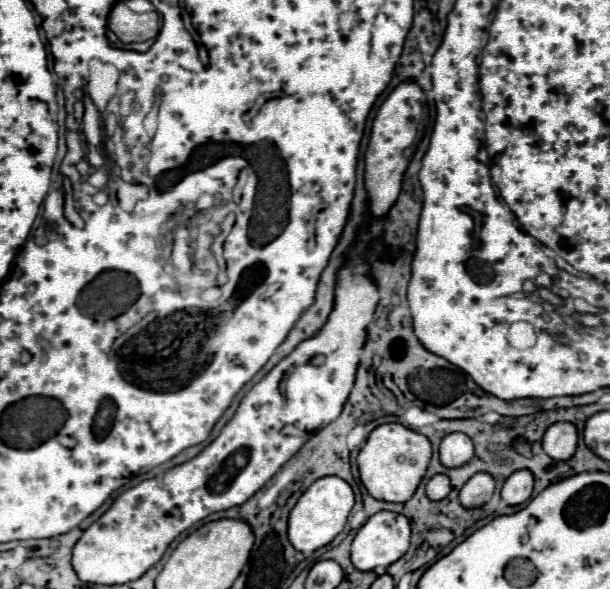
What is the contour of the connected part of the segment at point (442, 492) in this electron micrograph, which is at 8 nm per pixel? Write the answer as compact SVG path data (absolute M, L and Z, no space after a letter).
M436 474L436 476L426 484L426 496L428 496L430 500L442 500L442 498L446 498L446 496L450 494L450 490L452 490L450 480L448 480L448 476L444 476L444 474Z

